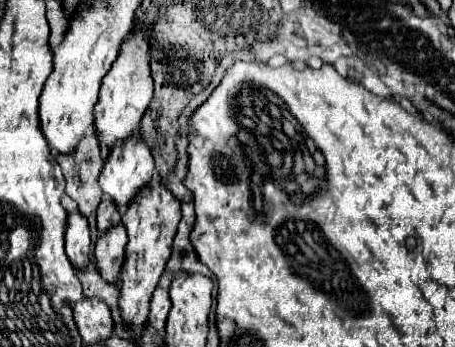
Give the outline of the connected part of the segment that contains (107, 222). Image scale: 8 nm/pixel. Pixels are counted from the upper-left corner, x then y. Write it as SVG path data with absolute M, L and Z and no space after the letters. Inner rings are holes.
M102 200L98 206L98 232L104 232L120 222L120 210L112 200Z

